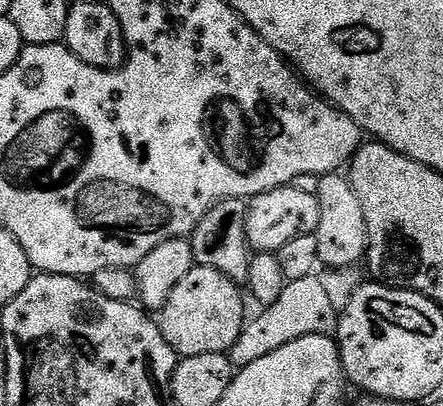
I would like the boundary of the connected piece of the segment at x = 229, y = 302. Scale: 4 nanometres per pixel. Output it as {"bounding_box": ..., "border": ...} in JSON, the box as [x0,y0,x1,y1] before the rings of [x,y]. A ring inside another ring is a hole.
{"bounding_box":[159,266,246,358],"border":[[[194,266],[191,274],[171,290],[171,298],[159,309],[163,338],[184,358],[195,354],[228,353],[246,326],[245,300],[238,281],[227,278],[219,270]]]}

